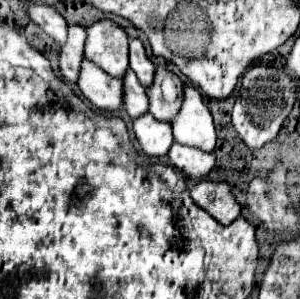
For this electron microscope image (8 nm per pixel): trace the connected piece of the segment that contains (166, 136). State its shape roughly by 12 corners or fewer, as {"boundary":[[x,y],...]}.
{"boundary":[[150,113],[134,119],[148,157],[164,157],[174,143],[170,123]]}

